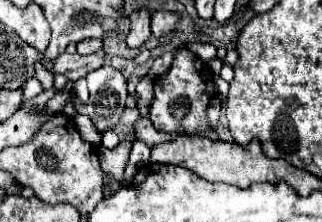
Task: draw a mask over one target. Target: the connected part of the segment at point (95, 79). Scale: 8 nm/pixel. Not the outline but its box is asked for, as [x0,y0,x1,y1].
[85,67,127,133]

